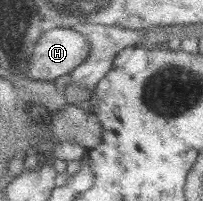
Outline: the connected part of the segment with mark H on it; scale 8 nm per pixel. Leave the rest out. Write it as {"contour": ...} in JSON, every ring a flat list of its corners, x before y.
{"contour":[[47,27,38,40,27,74,36,80,52,82,71,74,91,56,92,40,70,27]]}

